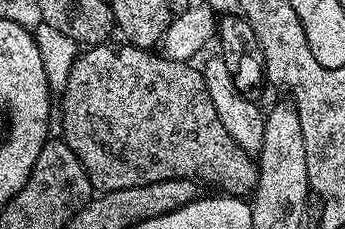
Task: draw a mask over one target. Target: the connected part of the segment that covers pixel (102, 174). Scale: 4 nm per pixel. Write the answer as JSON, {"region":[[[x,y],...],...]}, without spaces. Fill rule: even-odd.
{"region":[[[111,43],[93,45],[84,48],[78,54],[69,71],[68,83],[65,84],[65,91],[61,96],[63,102],[63,133],[62,140],[77,155],[81,167],[87,172],[87,177],[91,181],[92,190],[108,193],[109,191],[121,191],[129,187],[141,187],[149,183],[161,183],[169,179],[194,179],[196,182],[208,181],[211,185],[216,185],[216,190],[222,191],[227,195],[239,195],[243,189],[243,160],[245,154],[243,148],[225,131],[225,123],[217,119],[217,107],[213,107],[213,99],[209,99],[209,91],[205,87],[205,79],[194,64],[186,61],[173,61],[170,58],[160,55],[158,52],[149,49],[136,49],[134,45],[126,43],[120,44],[120,49],[114,49]]]}

